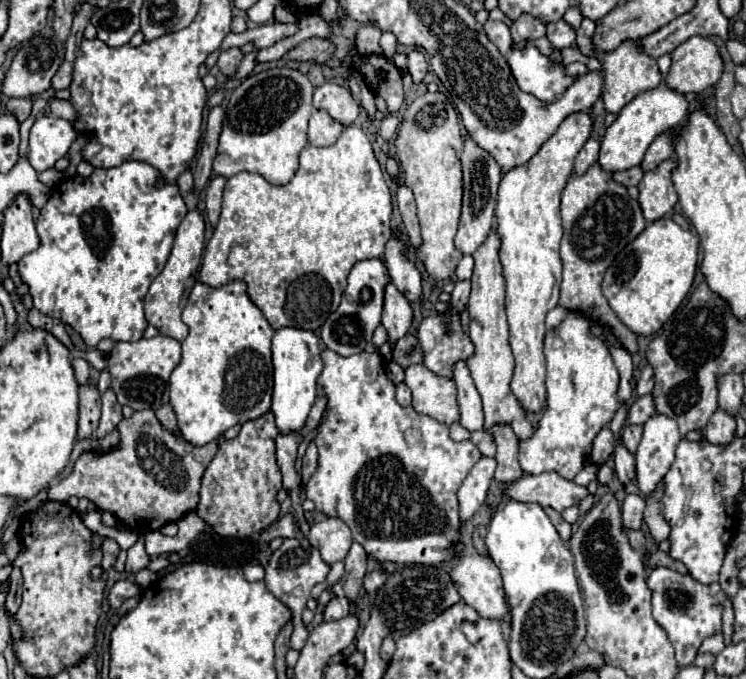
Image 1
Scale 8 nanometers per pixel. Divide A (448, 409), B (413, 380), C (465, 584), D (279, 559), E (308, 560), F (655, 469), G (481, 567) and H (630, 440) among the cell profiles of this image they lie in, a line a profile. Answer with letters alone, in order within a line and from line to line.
A B
C G
D E
F
H

